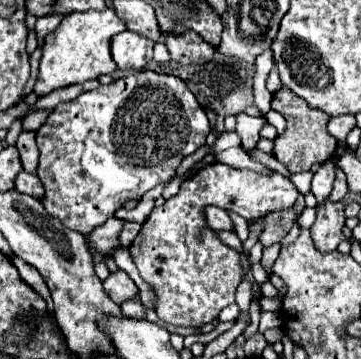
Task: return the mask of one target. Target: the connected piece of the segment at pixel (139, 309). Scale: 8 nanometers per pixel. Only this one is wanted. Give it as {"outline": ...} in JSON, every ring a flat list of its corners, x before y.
{"outline":[[134,299,124,301,120,307,122,307,122,315,126,315,126,317,144,317,144,307,140,303,136,303]]}

